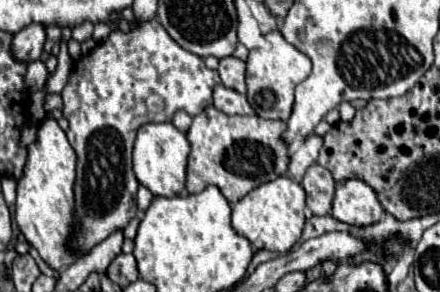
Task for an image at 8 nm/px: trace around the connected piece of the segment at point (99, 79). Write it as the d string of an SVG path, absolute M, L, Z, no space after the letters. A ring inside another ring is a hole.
M154 20L140 22L138 28L132 24L132 32L124 34L114 30L106 42L98 44L88 56L74 62L66 88L62 90L64 118L68 120L68 140L78 154L76 182L74 182L74 226L76 234L70 234L66 248L74 254L88 254L98 242L106 240L112 232L126 228L126 224L136 216L136 190L138 180L132 170L132 146L136 130L148 122L170 122L178 110L190 116L200 114L212 104L214 86L220 84L218 72L204 66L204 60L184 48L180 48L168 32Z

